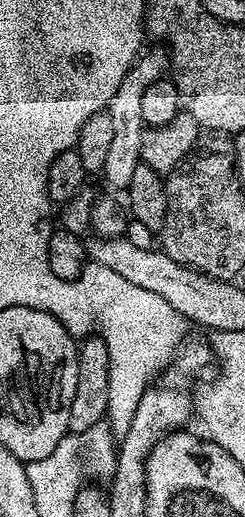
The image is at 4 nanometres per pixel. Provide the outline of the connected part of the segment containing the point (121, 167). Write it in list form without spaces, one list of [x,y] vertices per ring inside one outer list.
[[[146,53],[137,56],[136,62],[128,68],[126,79],[122,79],[118,91],[114,91],[114,99],[106,110],[110,123],[114,123],[114,136],[110,142],[110,151],[102,177],[103,180],[108,180],[110,188],[120,189],[120,191],[127,190],[130,179],[133,178],[134,169],[142,163],[140,148],[142,147],[142,135],[146,128],[142,119],[142,95],[146,95],[146,87],[161,80],[166,73],[165,54],[163,57],[160,53]]]

